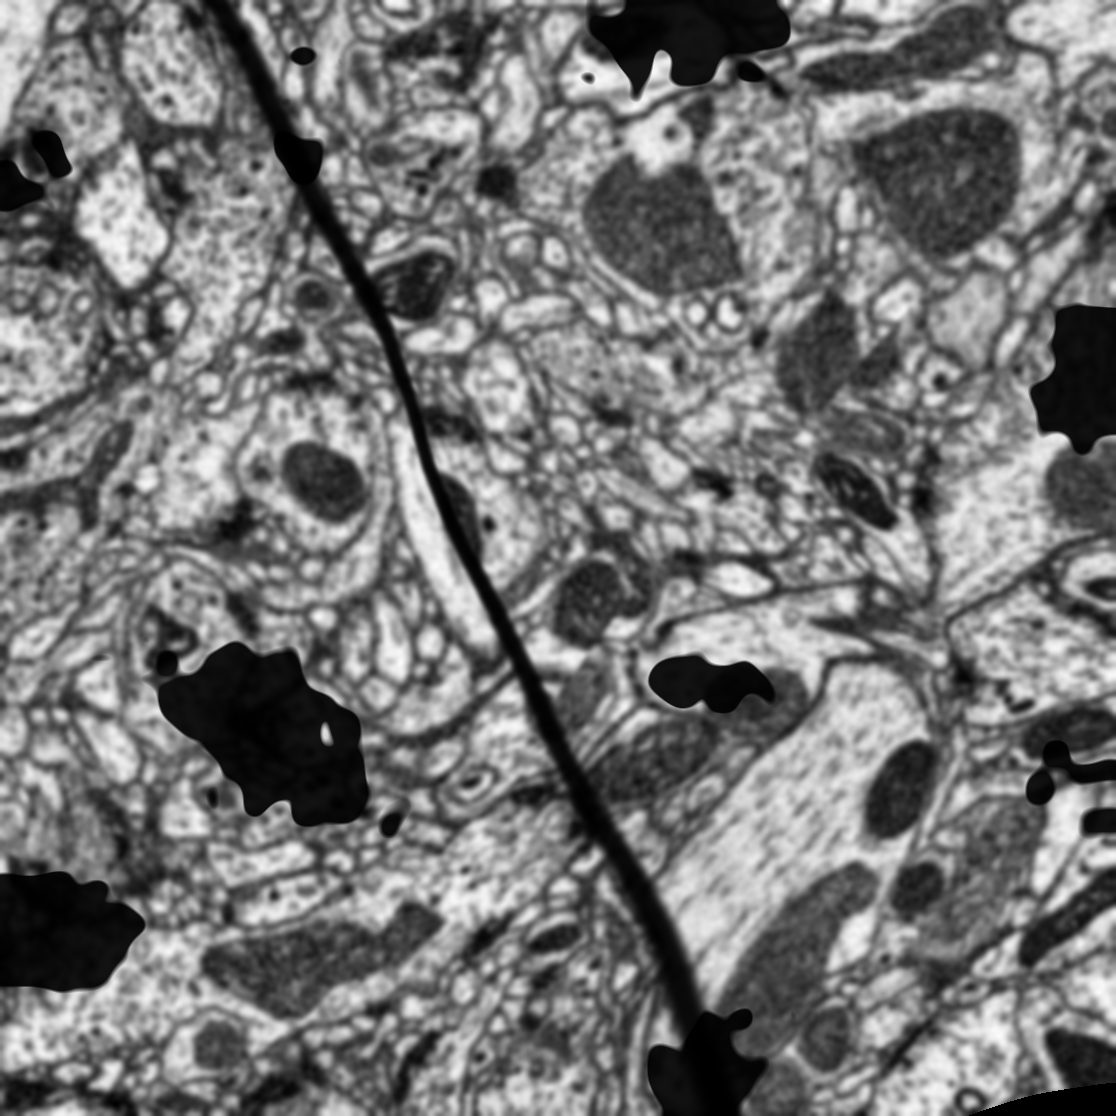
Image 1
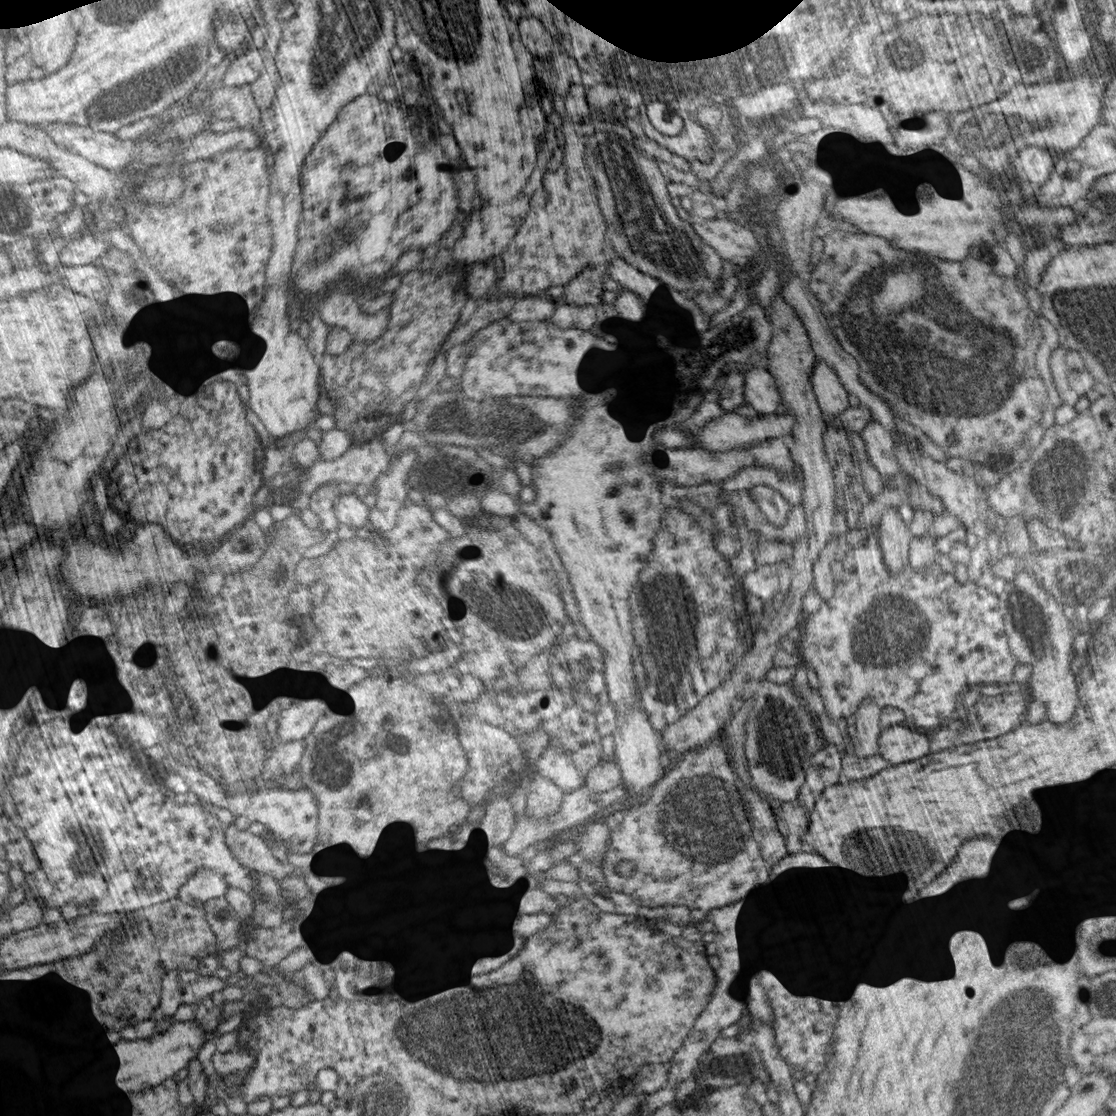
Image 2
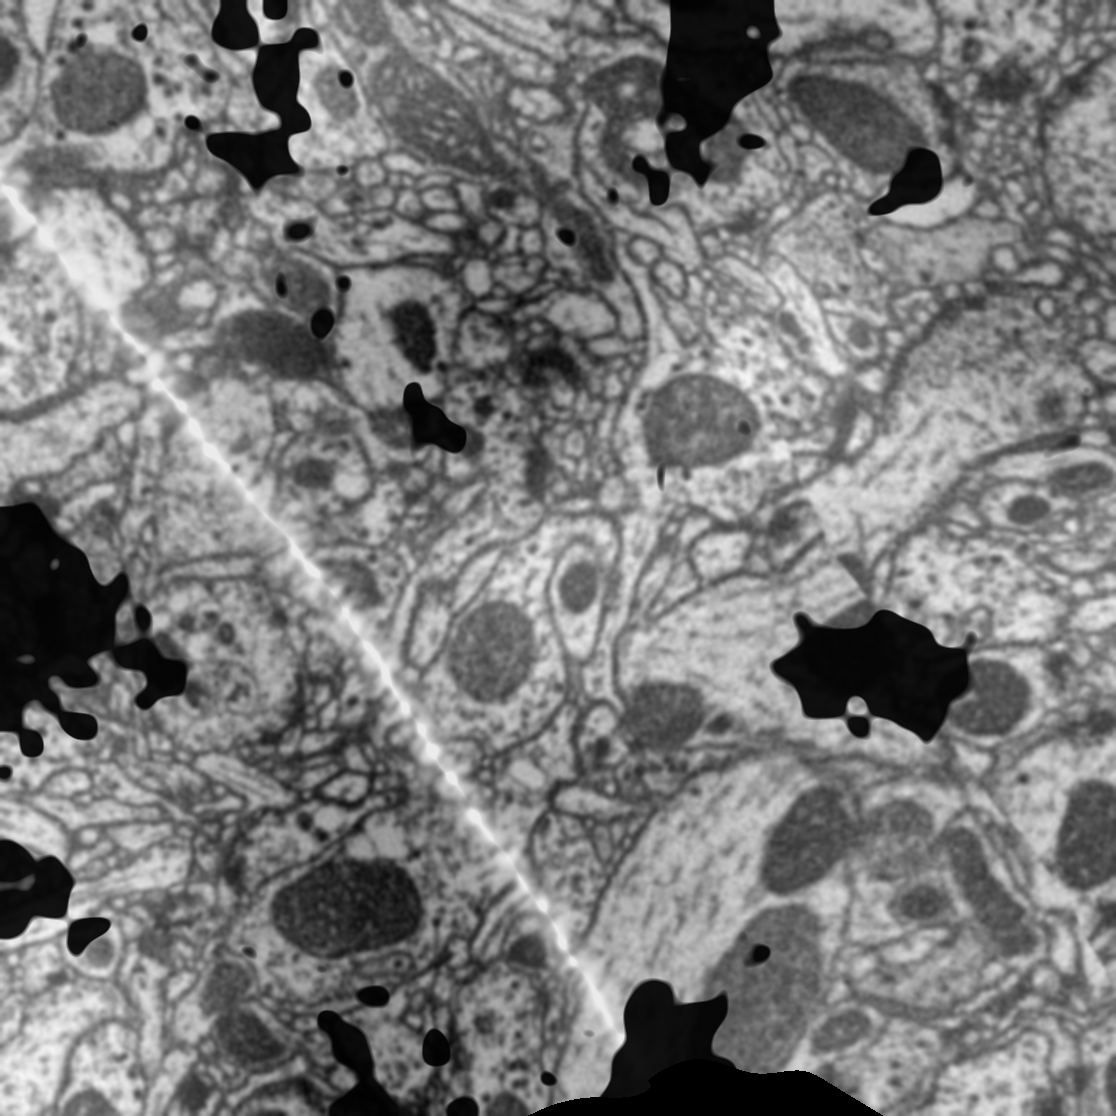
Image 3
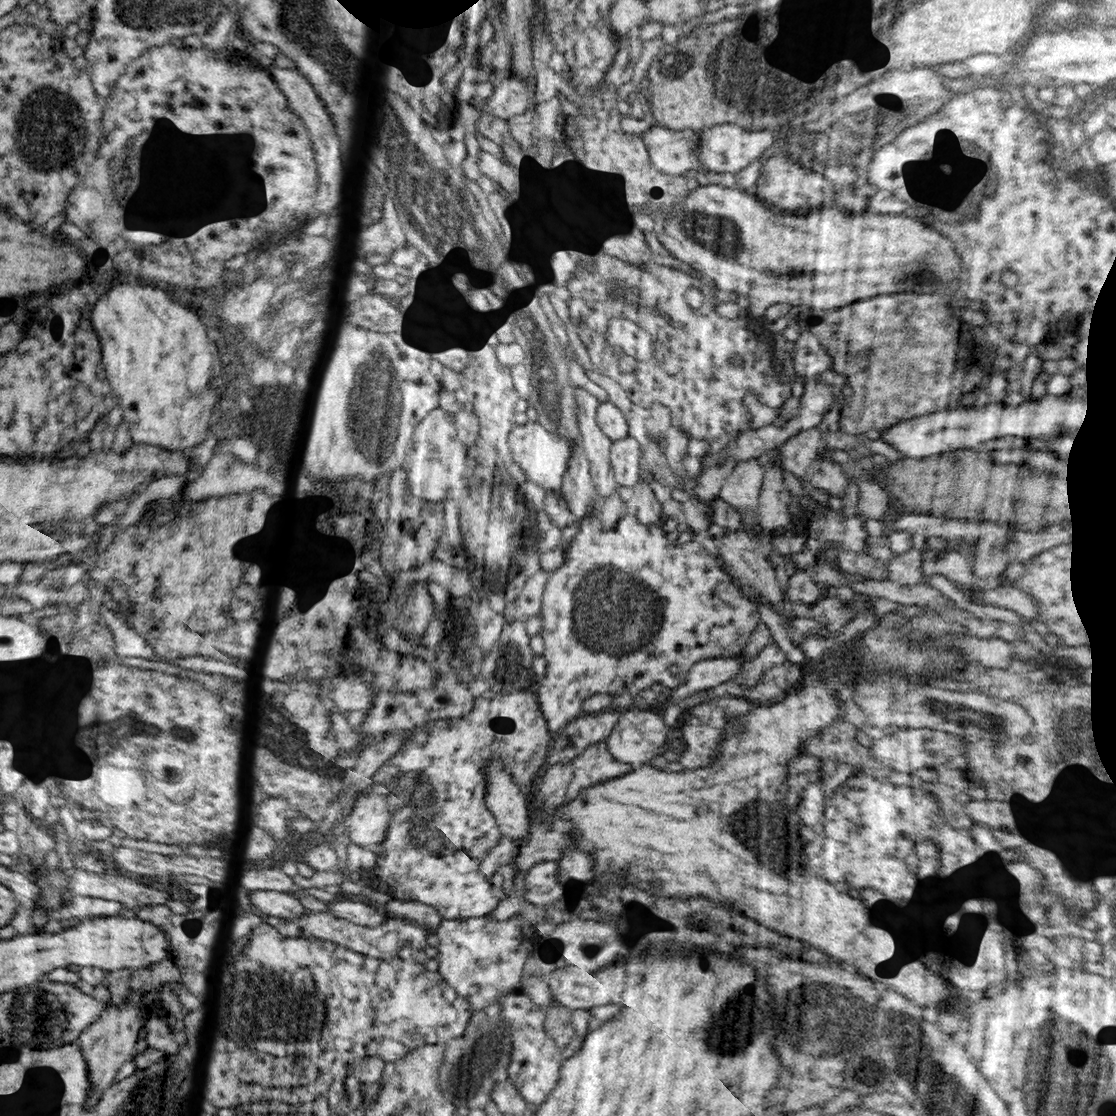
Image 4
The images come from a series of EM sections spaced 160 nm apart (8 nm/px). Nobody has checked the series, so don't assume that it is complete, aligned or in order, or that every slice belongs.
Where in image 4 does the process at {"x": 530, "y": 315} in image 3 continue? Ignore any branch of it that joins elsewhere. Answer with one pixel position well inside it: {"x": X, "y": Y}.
{"x": 542, "y": 457}

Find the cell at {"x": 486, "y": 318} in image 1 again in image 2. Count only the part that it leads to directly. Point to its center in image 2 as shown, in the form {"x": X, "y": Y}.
{"x": 762, "y": 392}

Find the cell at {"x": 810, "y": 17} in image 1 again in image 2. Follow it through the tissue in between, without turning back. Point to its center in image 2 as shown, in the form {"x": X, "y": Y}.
{"x": 1034, "y": 165}

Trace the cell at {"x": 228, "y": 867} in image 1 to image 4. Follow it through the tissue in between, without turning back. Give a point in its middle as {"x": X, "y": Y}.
{"x": 274, "y": 904}

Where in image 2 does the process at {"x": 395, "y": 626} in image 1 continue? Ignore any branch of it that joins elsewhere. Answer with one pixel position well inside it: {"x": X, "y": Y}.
{"x": 562, "y": 771}

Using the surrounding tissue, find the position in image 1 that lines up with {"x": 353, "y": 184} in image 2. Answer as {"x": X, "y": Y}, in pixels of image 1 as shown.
{"x": 181, "y": 80}

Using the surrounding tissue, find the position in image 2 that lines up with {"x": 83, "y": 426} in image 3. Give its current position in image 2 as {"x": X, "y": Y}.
{"x": 273, "y": 547}

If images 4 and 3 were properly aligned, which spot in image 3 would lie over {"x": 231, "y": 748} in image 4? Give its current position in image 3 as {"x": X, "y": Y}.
{"x": 281, "y": 633}

